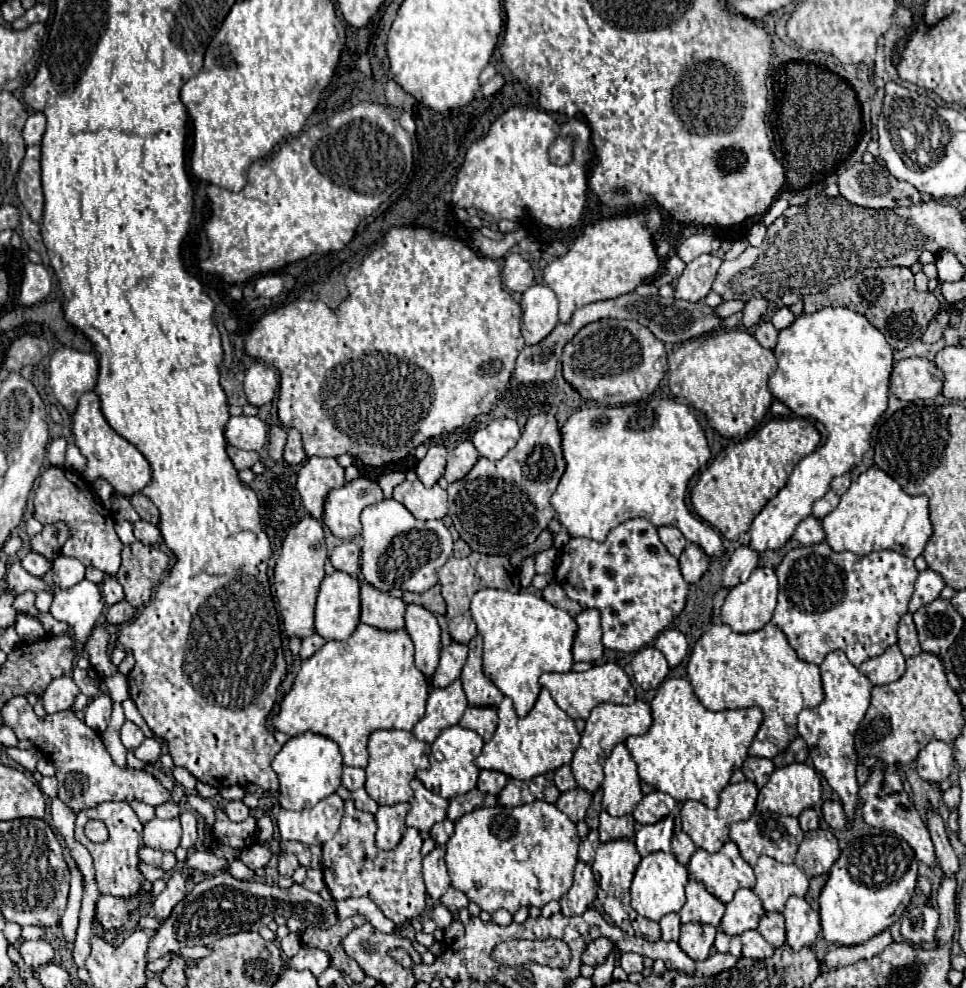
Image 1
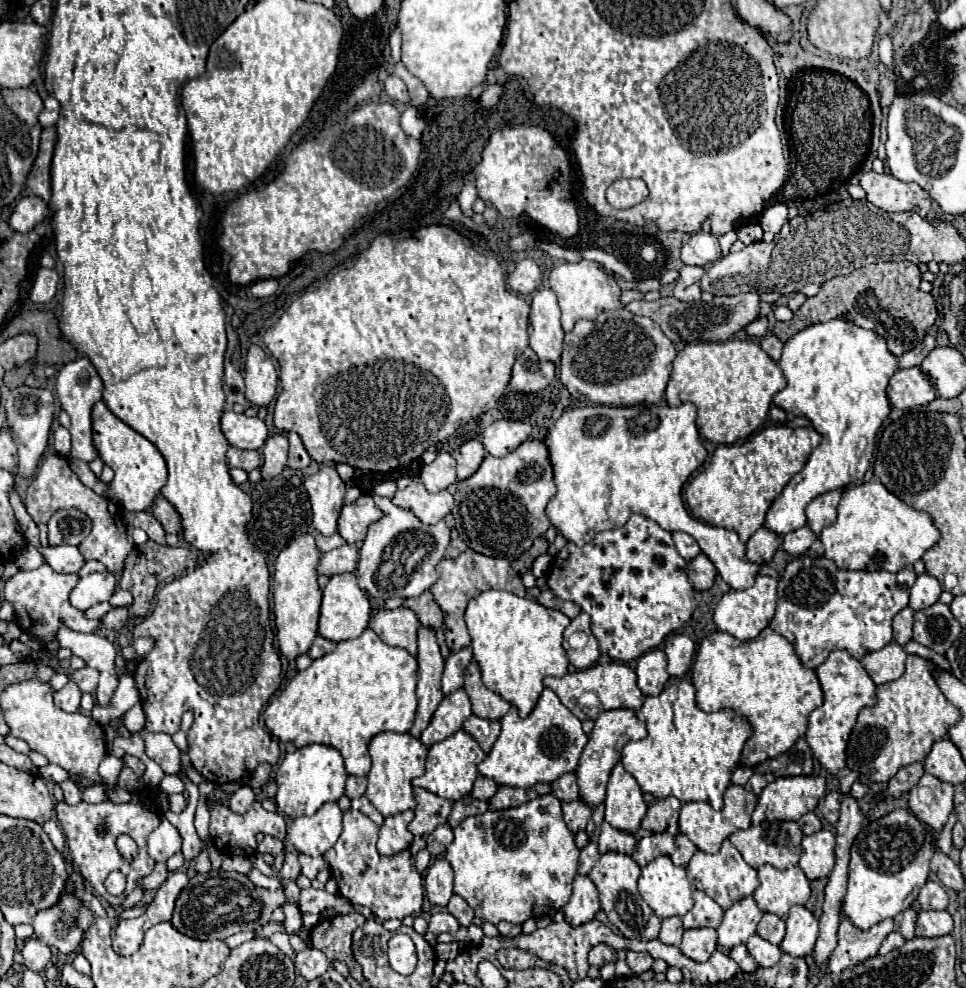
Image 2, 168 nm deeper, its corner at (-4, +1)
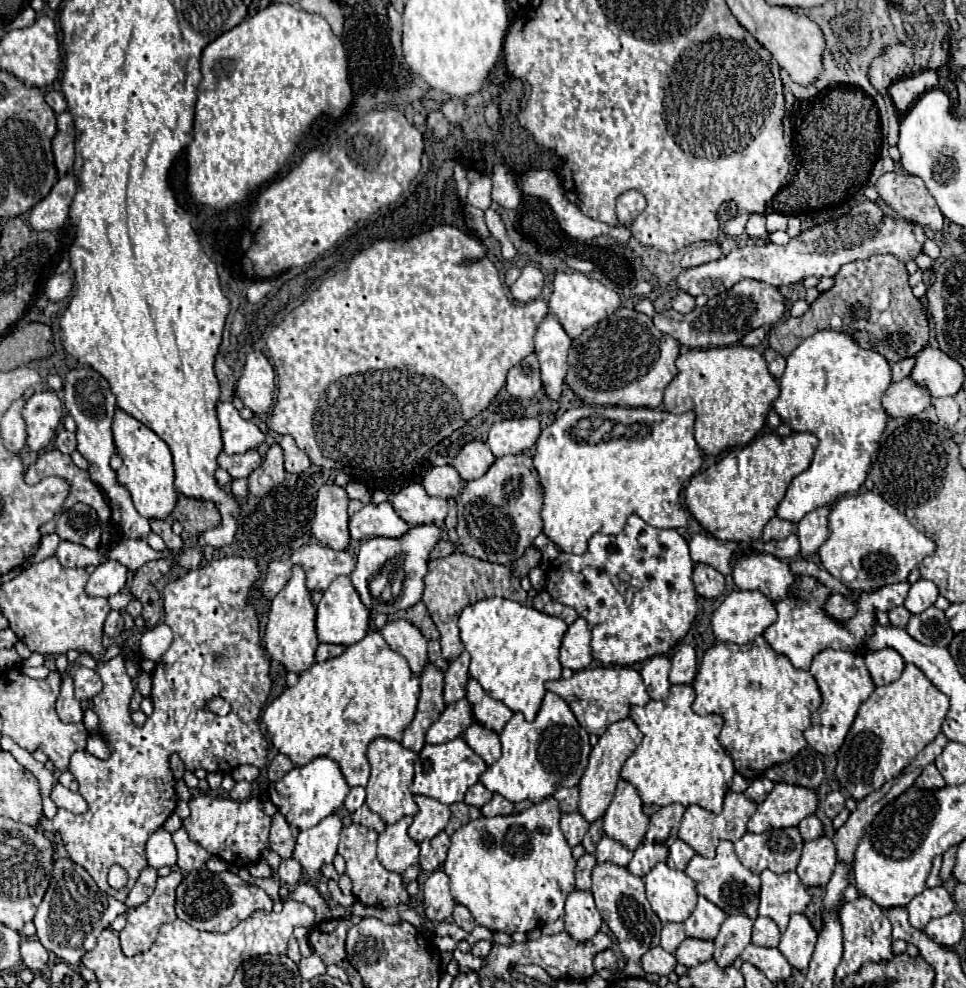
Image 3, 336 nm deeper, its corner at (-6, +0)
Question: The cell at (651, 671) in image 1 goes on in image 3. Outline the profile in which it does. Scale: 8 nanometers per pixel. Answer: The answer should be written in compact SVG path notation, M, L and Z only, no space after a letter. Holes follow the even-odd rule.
M661 655L661 657L651 657L643 663L641 669L641 677L647 685L647 693L651 699L665 699L669 697L669 671L671 671L671 661L669 657Z

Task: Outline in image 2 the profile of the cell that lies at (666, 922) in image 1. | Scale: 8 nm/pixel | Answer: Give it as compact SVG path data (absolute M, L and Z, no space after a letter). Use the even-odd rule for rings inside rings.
M671 916L671 918L665 918L661 922L661 932L659 932L659 940L665 942L665 944L673 944L673 946L679 946L681 944L681 936L683 936L683 924L681 924L681 918L679 916Z

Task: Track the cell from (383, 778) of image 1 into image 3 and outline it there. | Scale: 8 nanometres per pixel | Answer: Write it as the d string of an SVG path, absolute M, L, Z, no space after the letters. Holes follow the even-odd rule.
M375 739L367 749L367 761L371 765L371 777L367 783L367 807L377 813L385 825L393 825L405 815L417 813L417 803L409 791L413 783L413 763L417 761L417 753L403 749L397 741L391 739Z

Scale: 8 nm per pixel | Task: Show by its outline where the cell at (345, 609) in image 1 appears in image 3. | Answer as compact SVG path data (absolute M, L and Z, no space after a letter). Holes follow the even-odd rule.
M337 577L329 589L325 589L319 605L317 605L317 637L321 643L337 643L337 645L353 645L361 641L369 631L369 611L357 597L357 591L351 585L349 577Z

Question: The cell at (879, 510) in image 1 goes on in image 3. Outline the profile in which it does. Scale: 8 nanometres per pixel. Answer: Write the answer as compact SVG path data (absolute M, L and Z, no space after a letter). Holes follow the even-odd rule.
M877 491L841 497L829 513L829 537L817 551L823 567L839 581L843 581L843 567L855 567L857 579L843 581L851 591L877 591L885 585L907 581L907 575L933 553L935 543L915 529L907 517L891 507Z

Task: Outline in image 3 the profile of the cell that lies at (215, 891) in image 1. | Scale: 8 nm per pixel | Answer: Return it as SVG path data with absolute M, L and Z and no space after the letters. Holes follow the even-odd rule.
M207 869L191 871L177 887L177 917L189 923L191 927L203 931L217 933L231 931L239 921L247 919L253 911L257 909L271 911L271 907L273 903L263 889L249 887L243 879L239 879L235 873L229 871L225 873L211 873Z

